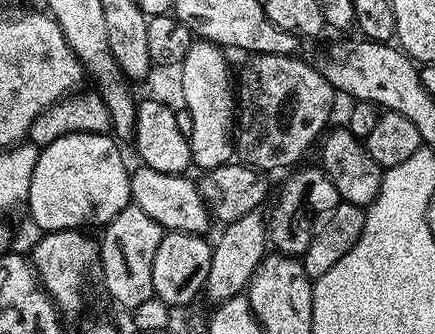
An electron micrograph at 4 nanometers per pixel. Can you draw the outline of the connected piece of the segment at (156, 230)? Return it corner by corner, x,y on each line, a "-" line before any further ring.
130,203
117,214
110,223
103,225
104,237
99,237
98,276
104,279
108,296
120,308
131,310
142,306
142,302
153,299
154,254
158,242
162,242
165,229
150,214
145,214
142,206

